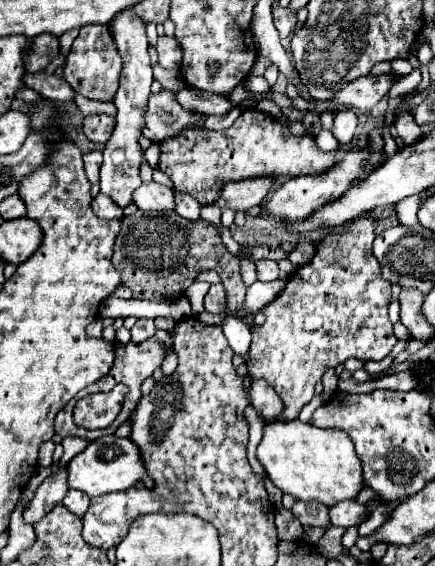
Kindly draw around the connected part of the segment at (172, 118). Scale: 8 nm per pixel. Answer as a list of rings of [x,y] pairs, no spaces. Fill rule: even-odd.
[[[163,90],[159,94],[149,96],[149,112],[145,116],[145,128],[143,128],[145,138],[161,142],[165,138],[177,136],[183,128],[189,126],[203,128],[203,124],[195,120],[193,112],[183,110],[171,92]]]

